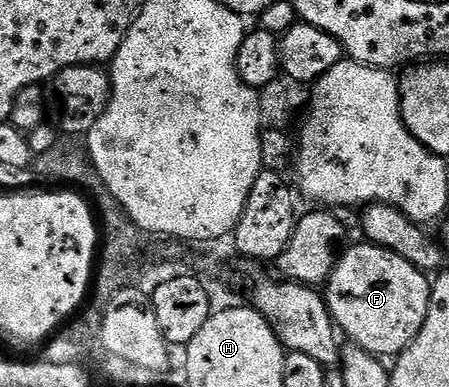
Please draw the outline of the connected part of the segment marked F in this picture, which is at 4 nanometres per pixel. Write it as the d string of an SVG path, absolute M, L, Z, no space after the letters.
M373 243L363 244L352 245L339 254L336 266L332 268L332 274L326 282L328 310L332 312L332 319L341 334L347 340L349 337L348 341L353 346L360 346L376 358L392 359L403 353L405 347L416 340L418 331L422 331L432 298L432 281L425 270L407 261L395 250Z

